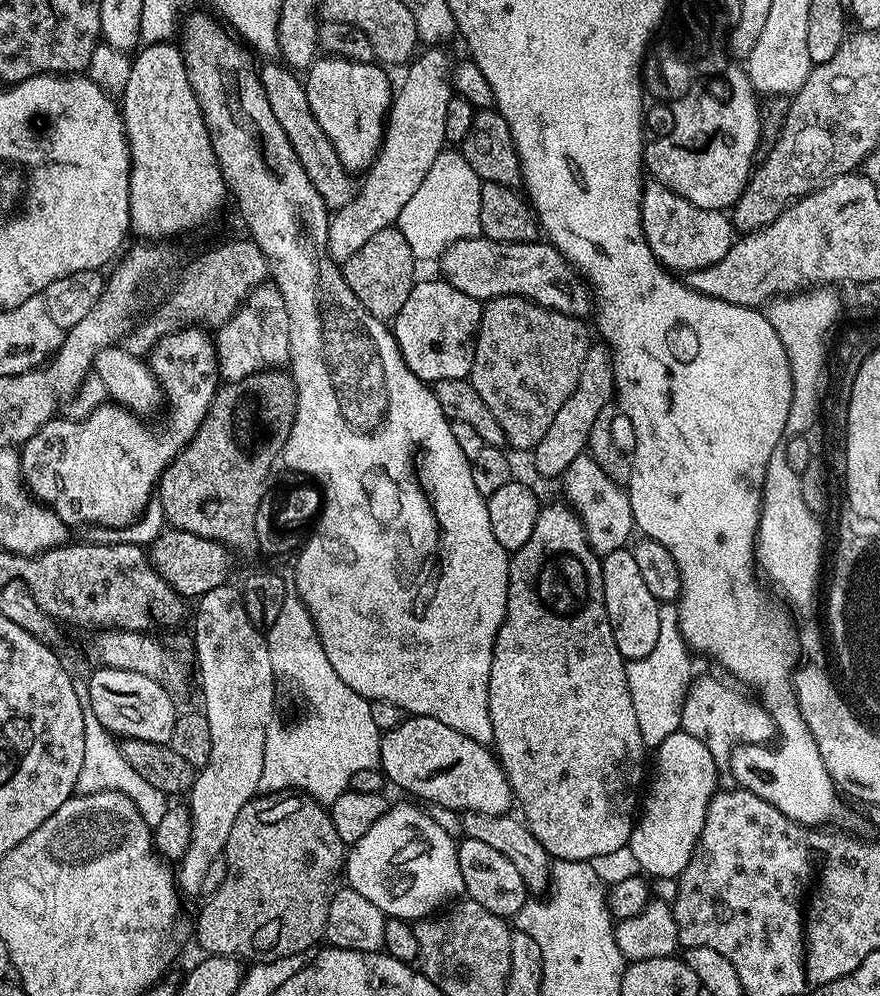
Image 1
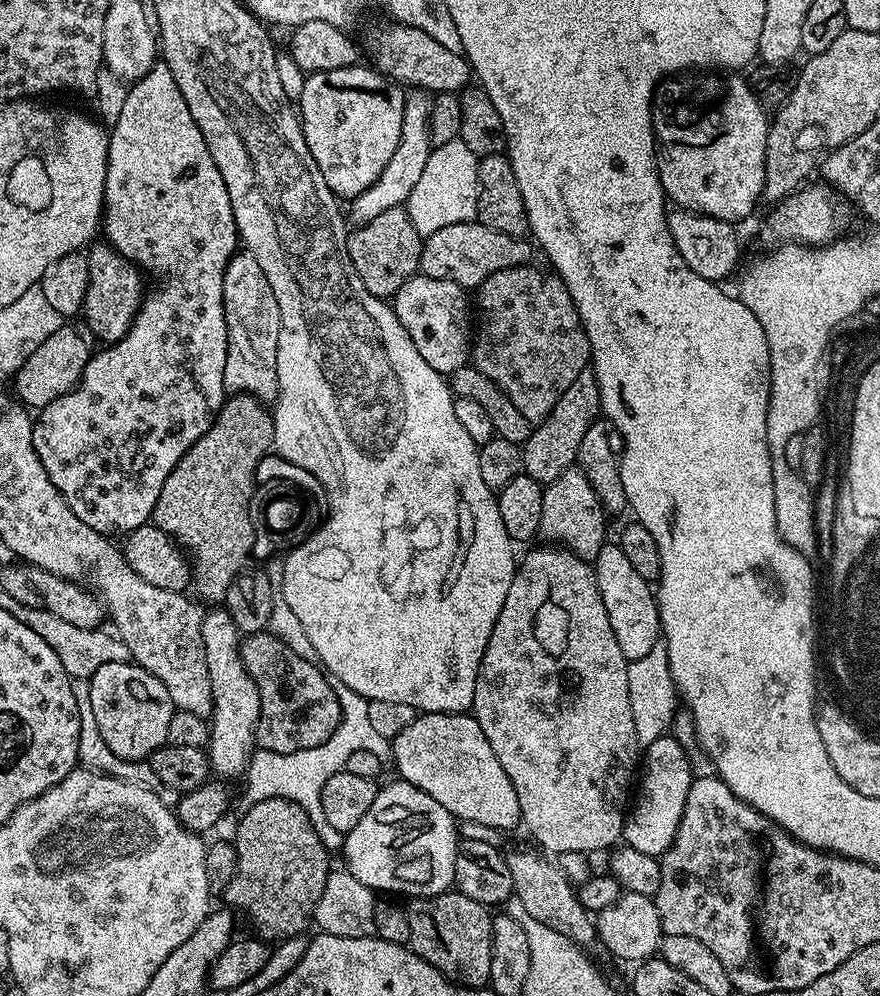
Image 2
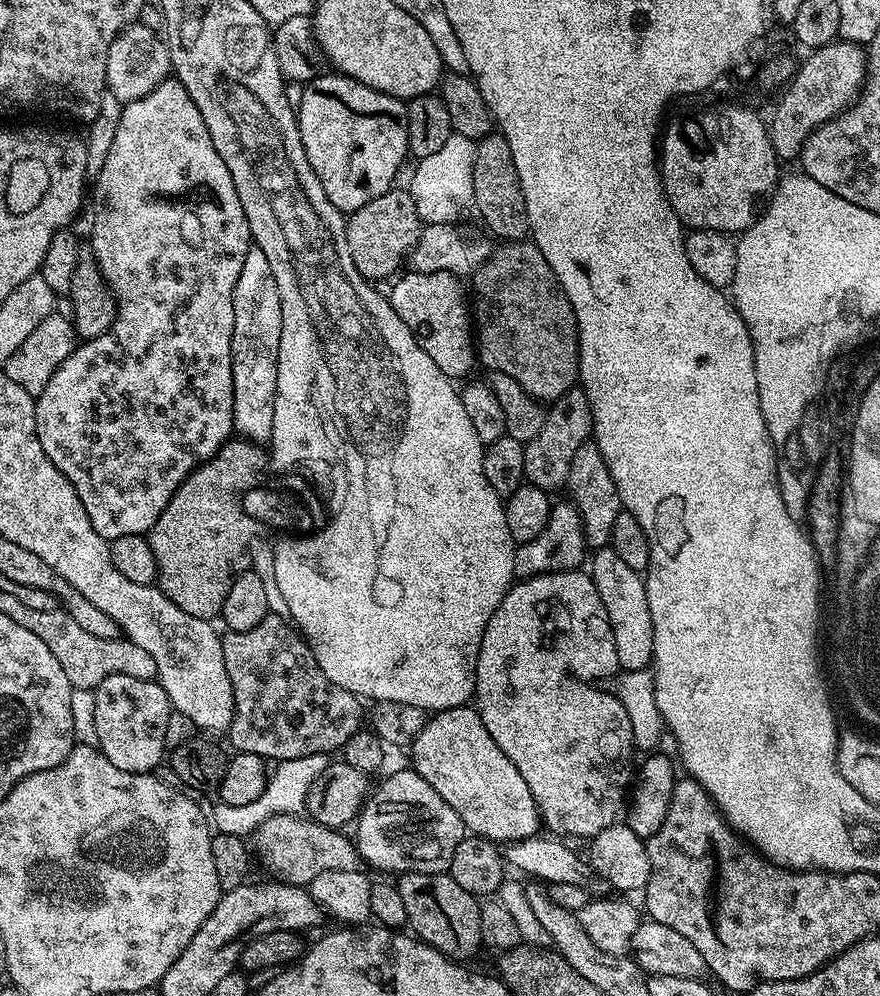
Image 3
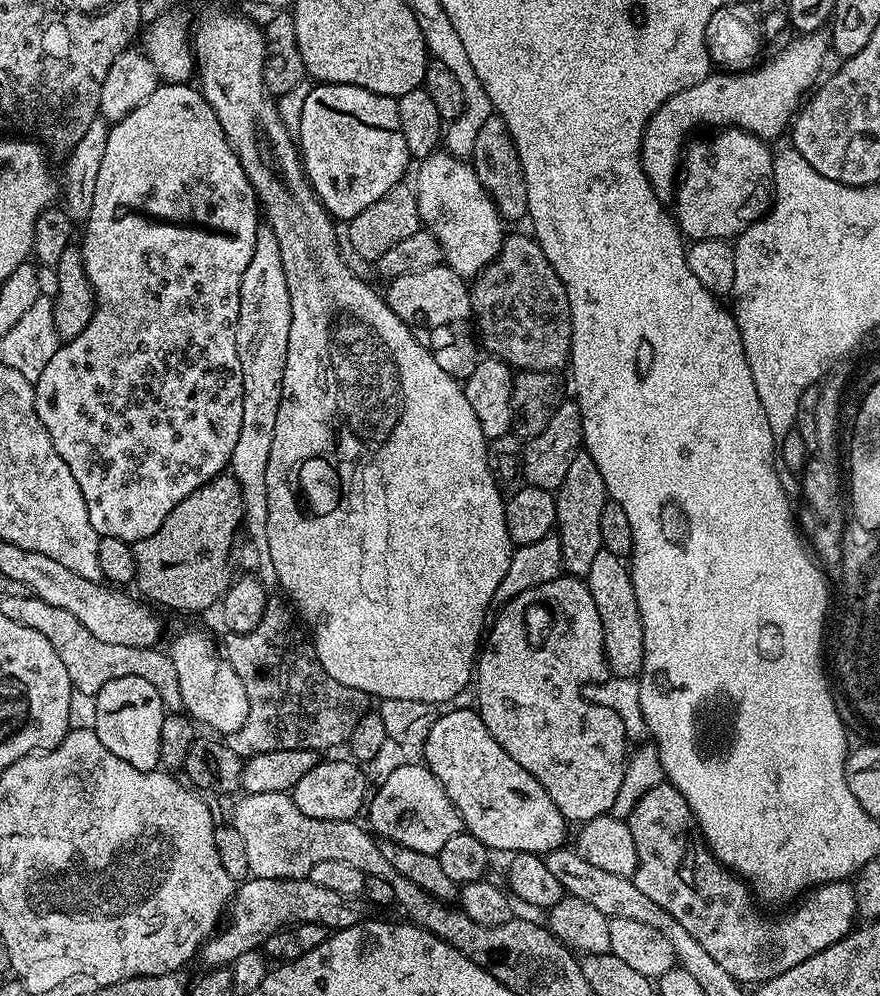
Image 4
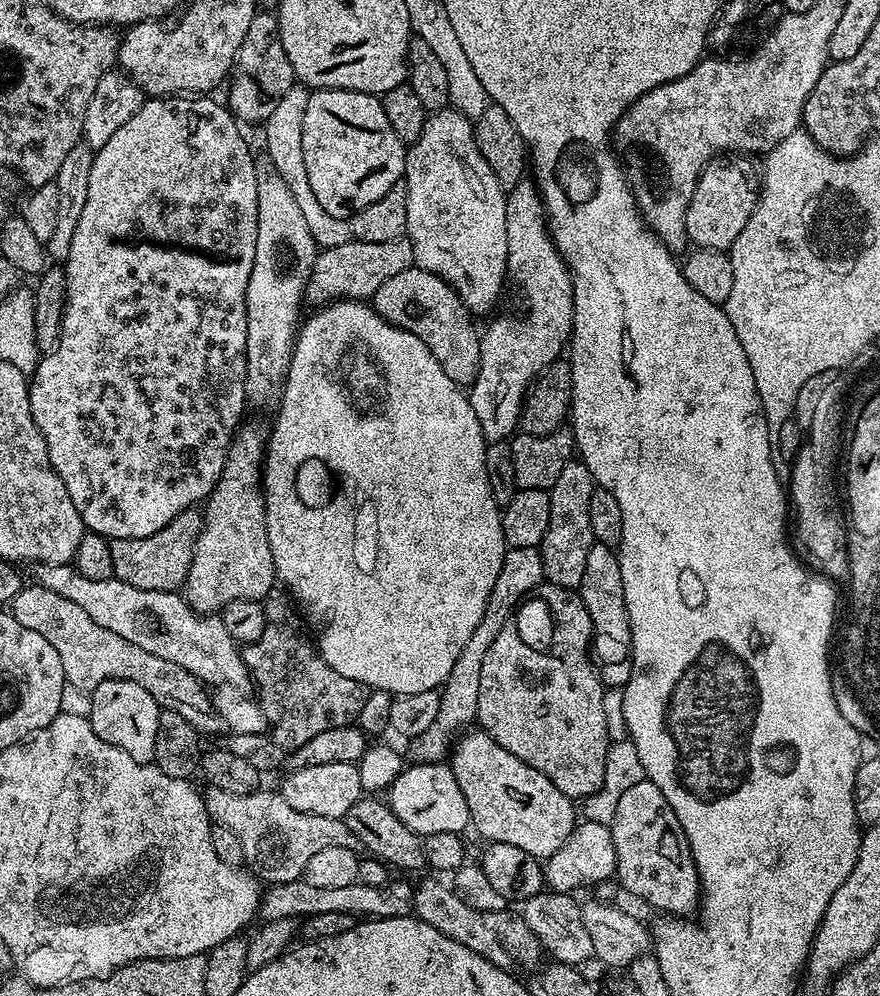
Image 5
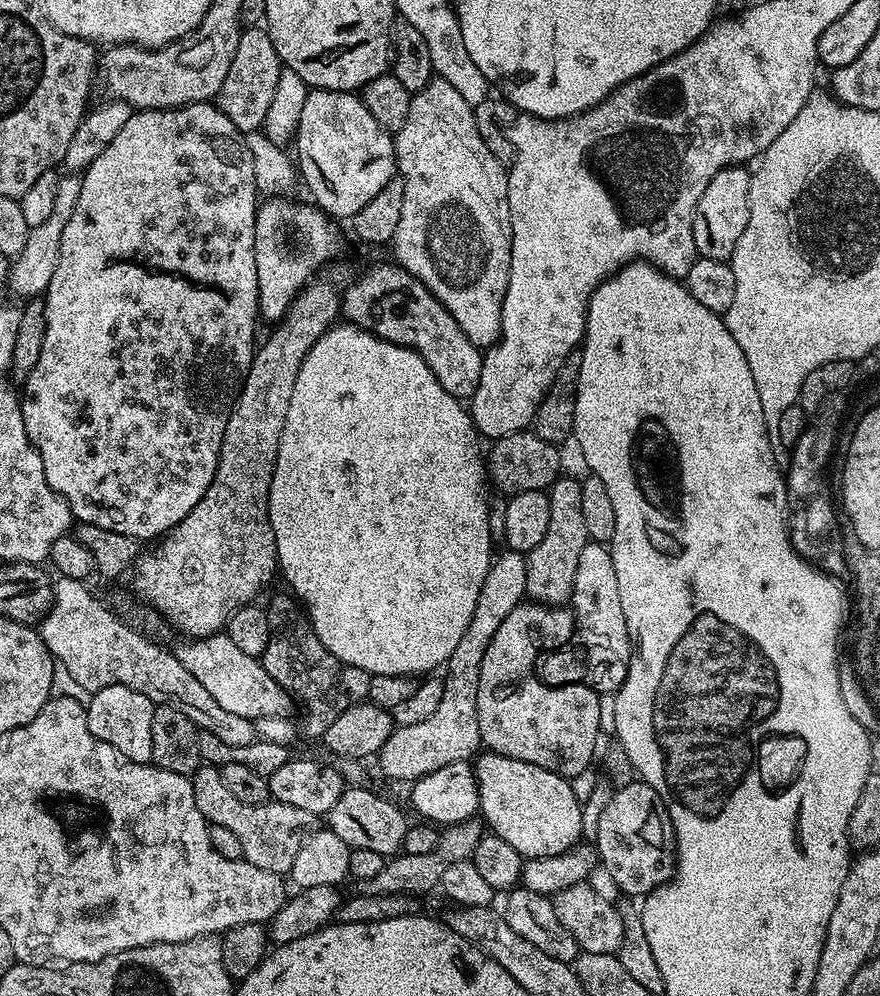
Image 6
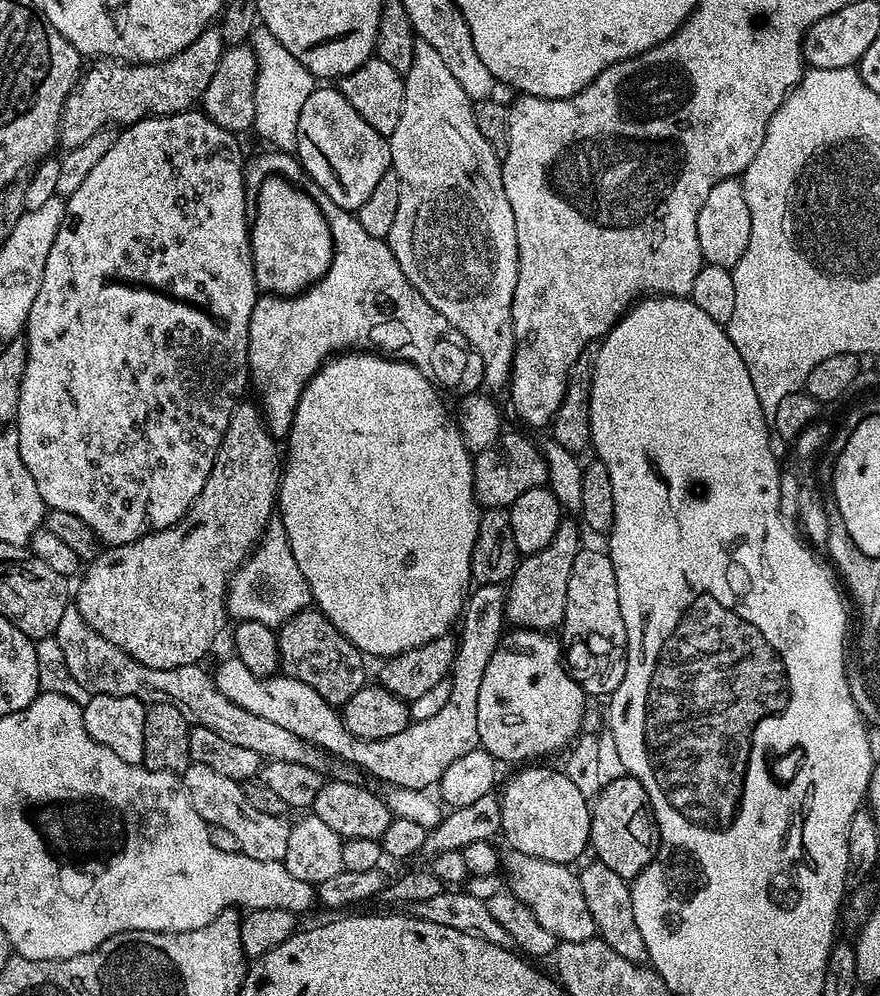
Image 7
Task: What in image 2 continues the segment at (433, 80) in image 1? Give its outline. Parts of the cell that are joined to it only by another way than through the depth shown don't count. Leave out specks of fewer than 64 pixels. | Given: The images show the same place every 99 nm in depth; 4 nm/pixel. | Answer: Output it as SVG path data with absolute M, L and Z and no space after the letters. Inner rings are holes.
M412 90L404 97L404 113L402 114L402 138L398 142L398 150L394 150L393 157L386 164L386 170L382 170L382 174L378 176L378 182L374 182L374 186L370 186L370 190L366 190L362 194L356 196L351 201L352 216L350 212L350 220L353 225L359 226L370 222L374 218L378 218L378 214L382 214L384 210L398 208L407 205L410 198L410 190L414 190L414 186L418 183L418 177L422 175L422 169L426 167L426 158L430 158L433 150L432 143L432 101L429 93L419 90Z

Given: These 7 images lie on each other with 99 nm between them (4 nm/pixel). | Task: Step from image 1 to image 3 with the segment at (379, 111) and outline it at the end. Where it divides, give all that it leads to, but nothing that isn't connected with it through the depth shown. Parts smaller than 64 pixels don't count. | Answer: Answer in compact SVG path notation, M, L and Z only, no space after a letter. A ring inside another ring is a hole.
M321 74L304 84L301 106L296 109L296 125L306 158L310 158L310 166L314 166L314 174L318 174L322 190L326 190L326 198L334 202L338 211L347 214L391 192L397 183L396 175L404 164L404 156L409 155L408 105L349 76L331 75Z

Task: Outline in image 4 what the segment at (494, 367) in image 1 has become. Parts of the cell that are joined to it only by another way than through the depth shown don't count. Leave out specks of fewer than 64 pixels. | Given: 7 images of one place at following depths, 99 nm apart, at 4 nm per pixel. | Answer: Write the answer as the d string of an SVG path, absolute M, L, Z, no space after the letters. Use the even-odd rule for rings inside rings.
M505 235L498 254L471 281L472 315L479 343L489 357L504 361L513 370L555 373L569 363L572 355L572 315L566 298L566 286L554 274L554 266L542 254L531 235Z

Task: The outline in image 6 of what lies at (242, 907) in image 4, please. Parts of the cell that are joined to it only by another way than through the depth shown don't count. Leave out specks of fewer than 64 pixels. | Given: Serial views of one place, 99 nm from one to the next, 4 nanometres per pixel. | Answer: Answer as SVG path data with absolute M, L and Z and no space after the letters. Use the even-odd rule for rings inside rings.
M473 818L461 824L447 825L440 832L440 841L430 854L410 854L404 852L385 859L382 871L376 877L363 881L362 892L365 896L382 894L383 896L414 896L424 898L427 892L440 888L442 876L449 867L463 860L471 860L474 846L486 834L486 828L479 819Z

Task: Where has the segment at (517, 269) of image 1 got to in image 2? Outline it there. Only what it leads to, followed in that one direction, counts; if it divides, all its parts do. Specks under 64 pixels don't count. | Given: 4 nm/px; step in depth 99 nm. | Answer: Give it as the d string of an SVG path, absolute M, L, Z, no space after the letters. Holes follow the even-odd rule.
M479 222L444 226L434 234L423 237L422 254L420 255L420 272L430 278L449 280L465 290L475 290L490 274L498 274L500 270L516 268L519 264L528 264L531 261L533 245L527 239L517 238L510 234L498 234L498 230L490 230L490 226Z

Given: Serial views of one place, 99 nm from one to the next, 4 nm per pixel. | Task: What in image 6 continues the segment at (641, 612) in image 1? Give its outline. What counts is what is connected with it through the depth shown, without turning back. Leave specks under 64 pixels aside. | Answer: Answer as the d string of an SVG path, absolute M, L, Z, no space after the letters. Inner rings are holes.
M590 542L586 546L582 546L582 555L578 557L578 570L574 574L574 590L572 591L572 598L570 601L570 611L573 616L576 617L576 626L578 629L578 640L580 636L580 653L575 656L574 653L568 652L569 650L564 650L559 653L560 656L556 660L556 676L557 681L566 684L585 684L586 687L592 688L594 691L601 694L614 694L619 688L624 684L624 679L628 673L626 667L630 659L630 641L628 639L628 627L626 626L626 614L622 614L622 598L618 594L618 577L614 570L614 558L610 551L609 545L598 544L595 542Z

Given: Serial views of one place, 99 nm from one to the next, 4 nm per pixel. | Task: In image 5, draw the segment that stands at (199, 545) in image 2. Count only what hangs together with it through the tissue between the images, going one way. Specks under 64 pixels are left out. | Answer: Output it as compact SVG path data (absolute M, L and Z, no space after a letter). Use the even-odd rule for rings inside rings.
M188 508L178 518L174 518L158 534L150 534L146 538L130 538L114 540L110 543L110 558L114 561L115 579L126 582L126 586L138 586L138 590L162 590L174 592L184 587L184 579L190 570L190 562L194 558L194 546L200 533L202 516L196 508Z

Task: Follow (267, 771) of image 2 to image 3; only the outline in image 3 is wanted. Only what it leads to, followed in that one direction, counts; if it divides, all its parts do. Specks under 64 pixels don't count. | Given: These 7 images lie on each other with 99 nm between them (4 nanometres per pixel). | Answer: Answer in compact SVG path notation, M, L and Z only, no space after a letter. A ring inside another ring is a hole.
M327 755L279 761L269 771L268 784L262 790L262 794L258 794L258 798L254 798L254 802L250 802L250 806L230 806L219 802L213 803L212 812L210 808L210 820L214 825L215 831L248 838L270 816L277 816L278 814L294 816L303 813L308 807L310 786L314 786L318 774L322 774L322 770L326 770L329 762Z

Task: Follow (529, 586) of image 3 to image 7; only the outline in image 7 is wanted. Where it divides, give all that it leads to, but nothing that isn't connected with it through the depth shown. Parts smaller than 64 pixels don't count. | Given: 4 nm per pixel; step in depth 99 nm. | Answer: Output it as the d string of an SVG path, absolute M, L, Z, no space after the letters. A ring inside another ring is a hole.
M516 628L505 631L496 653L486 662L486 675L478 690L478 738L479 747L487 750L497 760L519 765L532 762L535 756L567 749L581 735L584 724L584 700L582 686L572 677L562 659L562 644L555 635L535 632L532 628Z

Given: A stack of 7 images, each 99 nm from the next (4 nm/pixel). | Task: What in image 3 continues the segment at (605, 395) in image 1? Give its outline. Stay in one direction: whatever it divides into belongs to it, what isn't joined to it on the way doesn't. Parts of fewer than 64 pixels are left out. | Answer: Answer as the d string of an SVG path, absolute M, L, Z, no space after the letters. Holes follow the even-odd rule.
M577 386L551 401L538 438L524 444L524 478L527 483L545 490L563 489L568 482L570 462L578 446L589 443L592 436L592 411L584 389Z

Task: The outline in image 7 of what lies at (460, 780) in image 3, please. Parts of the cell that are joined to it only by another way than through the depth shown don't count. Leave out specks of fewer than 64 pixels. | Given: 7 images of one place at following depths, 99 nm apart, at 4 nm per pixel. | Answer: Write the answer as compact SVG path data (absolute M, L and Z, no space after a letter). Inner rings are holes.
M524 766L517 776L512 776L508 780L508 785L505 786L504 792L499 793L500 798L500 831L503 839L508 839L507 847L513 852L521 852L522 854L530 854L534 858L542 858L546 862L558 862L559 864L571 865L572 860L576 860L585 851L586 853L590 848L590 841L592 839L592 810L590 807L590 800L582 796L581 791L574 786L574 783L567 777L563 770L555 772L552 768L532 768L536 766Z

